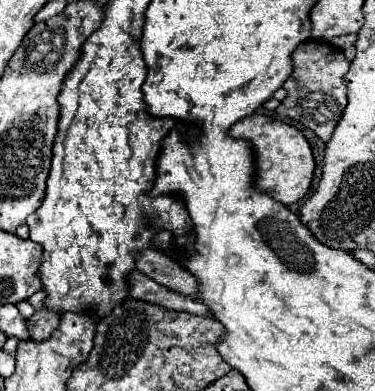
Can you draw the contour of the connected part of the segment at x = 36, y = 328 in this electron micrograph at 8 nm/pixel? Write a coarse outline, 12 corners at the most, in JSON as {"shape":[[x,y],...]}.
{"shape":[[47,306],[29,318],[33,340],[45,340],[59,326],[59,314]]}

